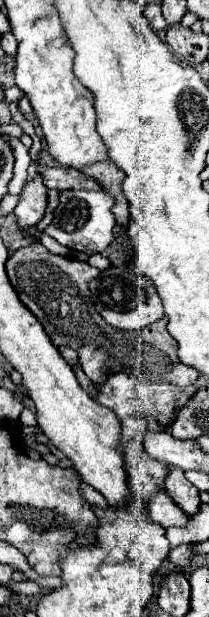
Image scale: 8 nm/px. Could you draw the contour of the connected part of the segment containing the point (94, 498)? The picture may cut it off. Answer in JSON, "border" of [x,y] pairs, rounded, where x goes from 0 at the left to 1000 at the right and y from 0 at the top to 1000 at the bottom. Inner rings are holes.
{"border":[[[392,781],[392,791],[383,791],[383,797],[402,797],[402,807],[440,817],[440,820],[507,820],[507,810],[498,810],[498,804],[469,797],[469,794],[450,794],[431,784],[402,784]]]}

